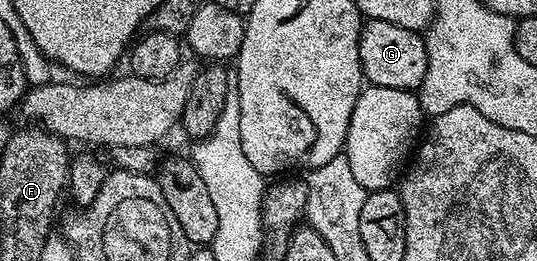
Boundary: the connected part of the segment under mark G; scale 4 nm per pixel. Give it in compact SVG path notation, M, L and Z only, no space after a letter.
M367 20L359 32L359 61L363 67L363 79L368 85L377 88L396 88L406 92L418 90L427 69L427 41L420 33L405 26L397 26L393 22Z

